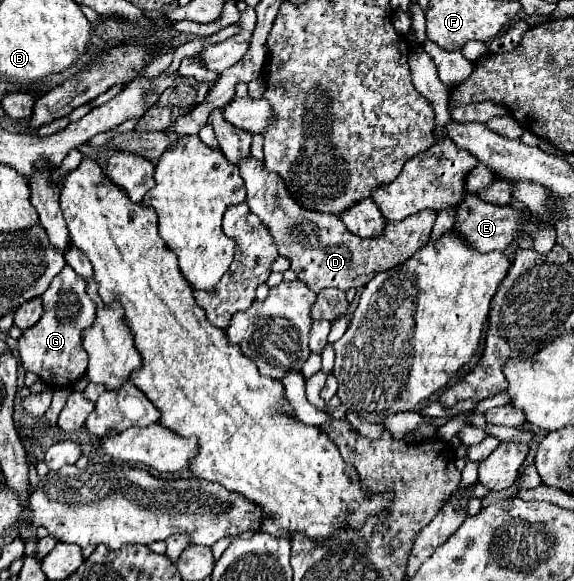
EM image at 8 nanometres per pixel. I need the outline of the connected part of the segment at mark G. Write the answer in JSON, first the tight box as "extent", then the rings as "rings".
{"extent":[18,265,96,387],"rings":[[[64,265],[64,269],[52,279],[50,287],[42,295],[44,315],[36,325],[22,331],[18,339],[18,353],[22,367],[36,373],[46,385],[54,387],[72,387],[88,367],[88,355],[82,349],[82,331],[92,327],[96,319],[96,307],[86,293],[86,281]]]}

